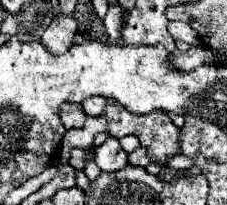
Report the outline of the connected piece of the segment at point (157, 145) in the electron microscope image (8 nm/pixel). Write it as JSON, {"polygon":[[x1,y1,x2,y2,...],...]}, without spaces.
{"polygon":[[109,101,107,105,109,109,105,111,105,115,101,117,91,117,85,123,85,129,93,131,95,135,101,131,109,131,113,137,123,137,123,135,137,135,141,139,141,145,149,149,151,161,157,163,167,163,169,155,179,153,179,127,173,125,173,121,169,119,169,115,165,111,151,111,147,115,135,115,135,113,127,113,125,107,113,107,113,101]]}

